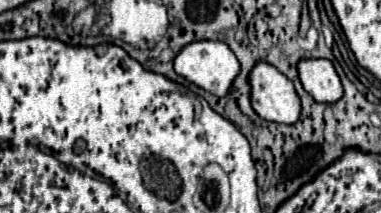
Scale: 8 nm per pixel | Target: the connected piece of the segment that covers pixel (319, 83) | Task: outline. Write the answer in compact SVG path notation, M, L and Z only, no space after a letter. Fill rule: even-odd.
M302 58L298 62L298 76L308 94L316 102L336 102L342 98L342 84L330 60L324 58Z

